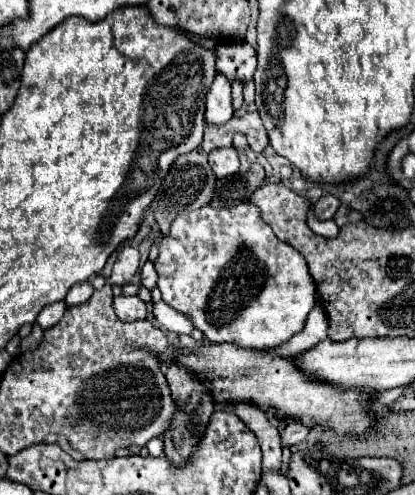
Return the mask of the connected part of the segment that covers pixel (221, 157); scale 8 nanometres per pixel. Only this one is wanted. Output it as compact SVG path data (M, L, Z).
M218 148L210 152L210 168L214 170L214 174L218 178L226 178L226 176L234 176L238 172L240 160L238 160L238 152L234 148Z

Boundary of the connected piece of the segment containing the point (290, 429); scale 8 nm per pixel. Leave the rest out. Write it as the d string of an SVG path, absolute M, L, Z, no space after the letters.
M290 422L290 424L286 426L286 430L282 432L282 444L284 444L284 446L300 444L300 442L306 440L306 436L308 436L310 430L312 430L312 428L306 428L306 426L300 424L300 422Z

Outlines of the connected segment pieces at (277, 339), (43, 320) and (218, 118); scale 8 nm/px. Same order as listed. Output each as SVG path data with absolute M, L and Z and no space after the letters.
M244 202L232 208L210 208L180 214L170 234L158 244L160 254L154 262L162 300L182 314L188 314L194 328L202 330L212 344L236 344L242 348L272 348L298 334L316 306L316 284L308 274L306 260L292 246L278 240L272 228L262 220L258 206Z
M54 302L54 304L46 306L46 308L40 312L40 316L38 316L36 322L42 326L42 330L48 330L48 328L52 328L54 324L58 324L58 320L60 320L62 314L64 314L64 310L66 310L66 304L64 304L64 302Z
M216 74L206 94L206 122L224 124L232 118L232 84L224 74Z

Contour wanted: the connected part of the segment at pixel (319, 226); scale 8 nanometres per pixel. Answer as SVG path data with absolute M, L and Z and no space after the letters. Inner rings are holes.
M310 208L310 212L308 212L308 226L310 226L316 234L322 234L322 236L326 236L326 238L336 238L336 234L338 234L336 222L334 222L334 220L326 220L326 222L316 220L312 208Z

